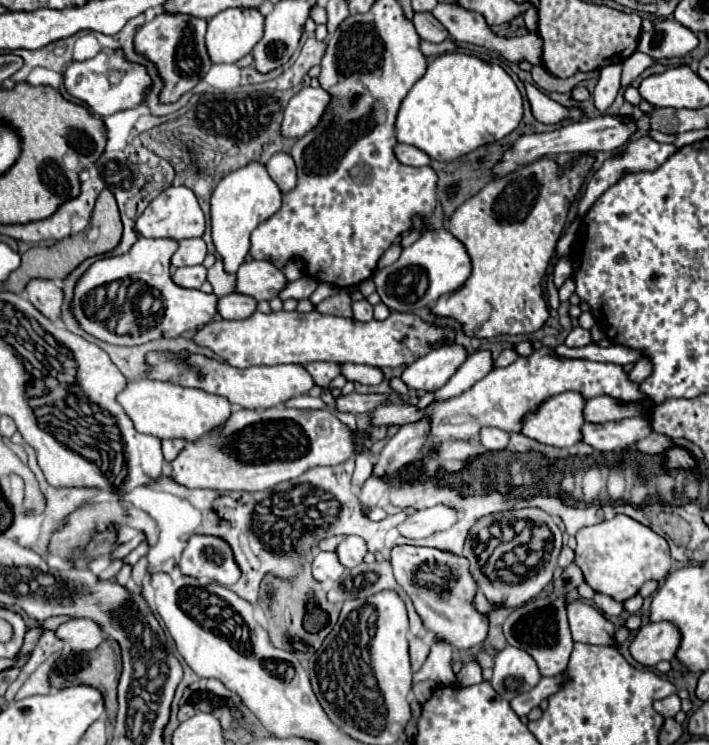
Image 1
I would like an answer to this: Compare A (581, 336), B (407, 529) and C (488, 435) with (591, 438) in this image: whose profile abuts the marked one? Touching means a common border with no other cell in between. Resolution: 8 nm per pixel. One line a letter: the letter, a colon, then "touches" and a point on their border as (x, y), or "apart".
A: apart
B: apart
C: apart

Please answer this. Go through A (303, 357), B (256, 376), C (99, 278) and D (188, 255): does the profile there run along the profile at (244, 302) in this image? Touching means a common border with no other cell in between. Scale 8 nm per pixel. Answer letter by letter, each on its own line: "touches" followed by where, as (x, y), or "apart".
A: touches (236, 319)
B: apart
C: touches (216, 308)
D: apart

